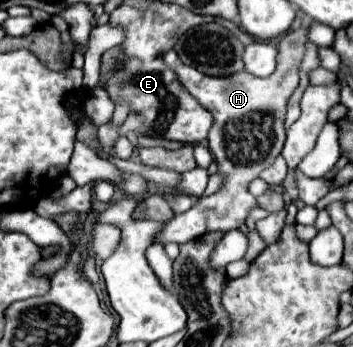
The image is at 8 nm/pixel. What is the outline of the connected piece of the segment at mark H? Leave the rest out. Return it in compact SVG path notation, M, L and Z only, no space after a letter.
M307 24L299 30L289 32L285 38L279 40L279 56L277 56L277 70L267 78L255 78L249 72L237 72L229 78L209 78L199 70L179 64L173 68L181 86L197 98L197 102L213 114L213 126L209 132L209 150L219 166L219 174L225 178L219 192L213 196L201 198L191 210L185 214L177 214L165 230L157 236L157 242L167 244L183 244L201 234L213 230L233 230L245 222L245 214L257 206L255 196L249 194L251 178L259 176L265 168L269 168L275 158L281 154L285 144L285 106L289 96L295 92L299 84L299 64L303 60L307 42Z

